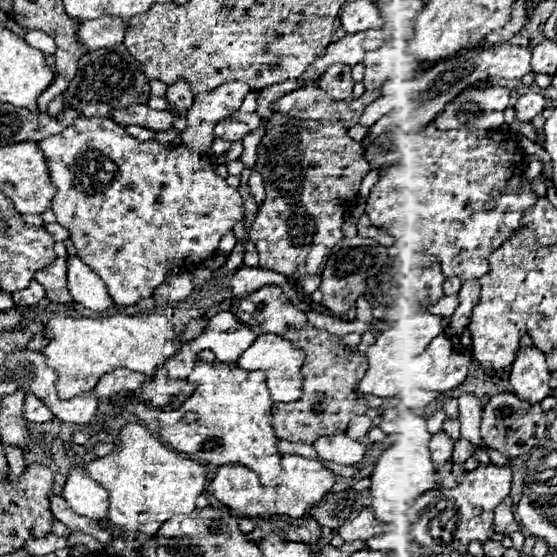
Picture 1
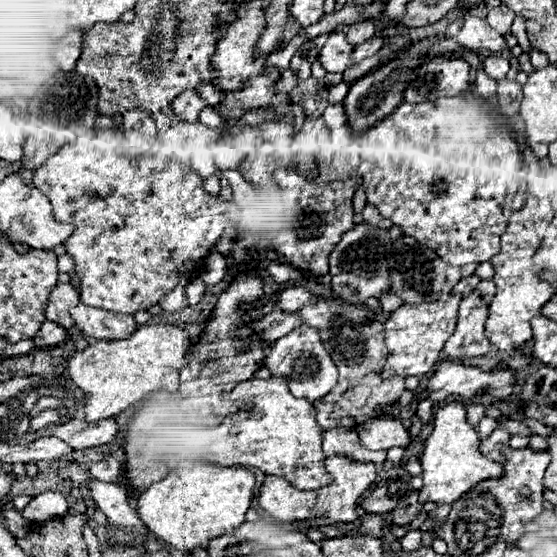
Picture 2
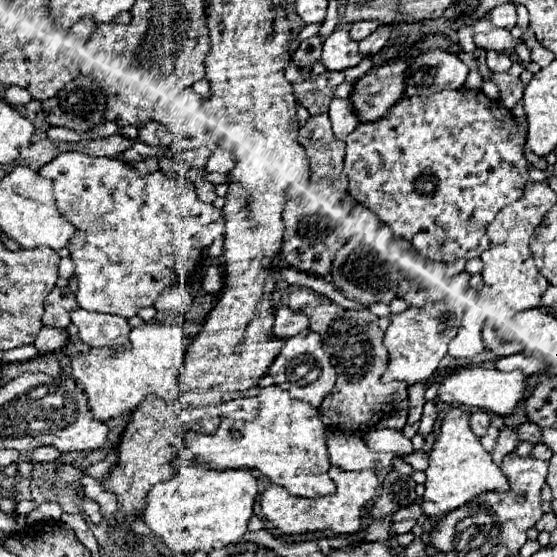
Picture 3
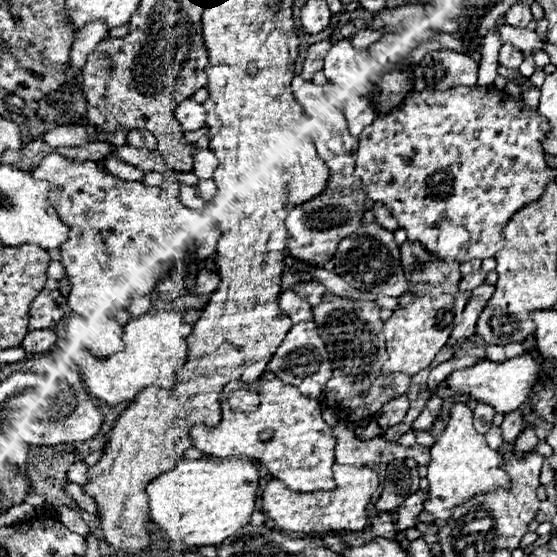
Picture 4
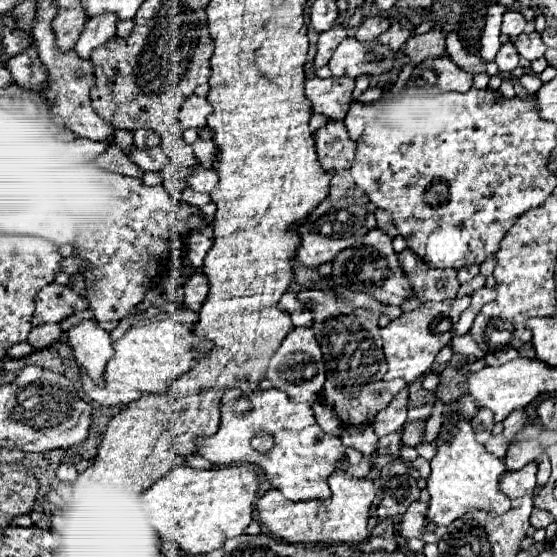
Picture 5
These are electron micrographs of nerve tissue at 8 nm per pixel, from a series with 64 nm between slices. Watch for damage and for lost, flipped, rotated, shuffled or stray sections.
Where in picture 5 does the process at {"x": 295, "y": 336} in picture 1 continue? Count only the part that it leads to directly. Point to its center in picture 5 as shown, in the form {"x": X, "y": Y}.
{"x": 355, "y": 360}

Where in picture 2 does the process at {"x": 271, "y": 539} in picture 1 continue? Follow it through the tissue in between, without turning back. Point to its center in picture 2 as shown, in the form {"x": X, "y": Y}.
{"x": 360, "y": 556}

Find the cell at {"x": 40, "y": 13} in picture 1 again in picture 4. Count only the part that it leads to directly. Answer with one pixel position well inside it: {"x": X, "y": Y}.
{"x": 38, "y": 33}

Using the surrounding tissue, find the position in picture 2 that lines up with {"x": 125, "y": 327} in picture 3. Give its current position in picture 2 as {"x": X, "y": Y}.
{"x": 126, "y": 324}

